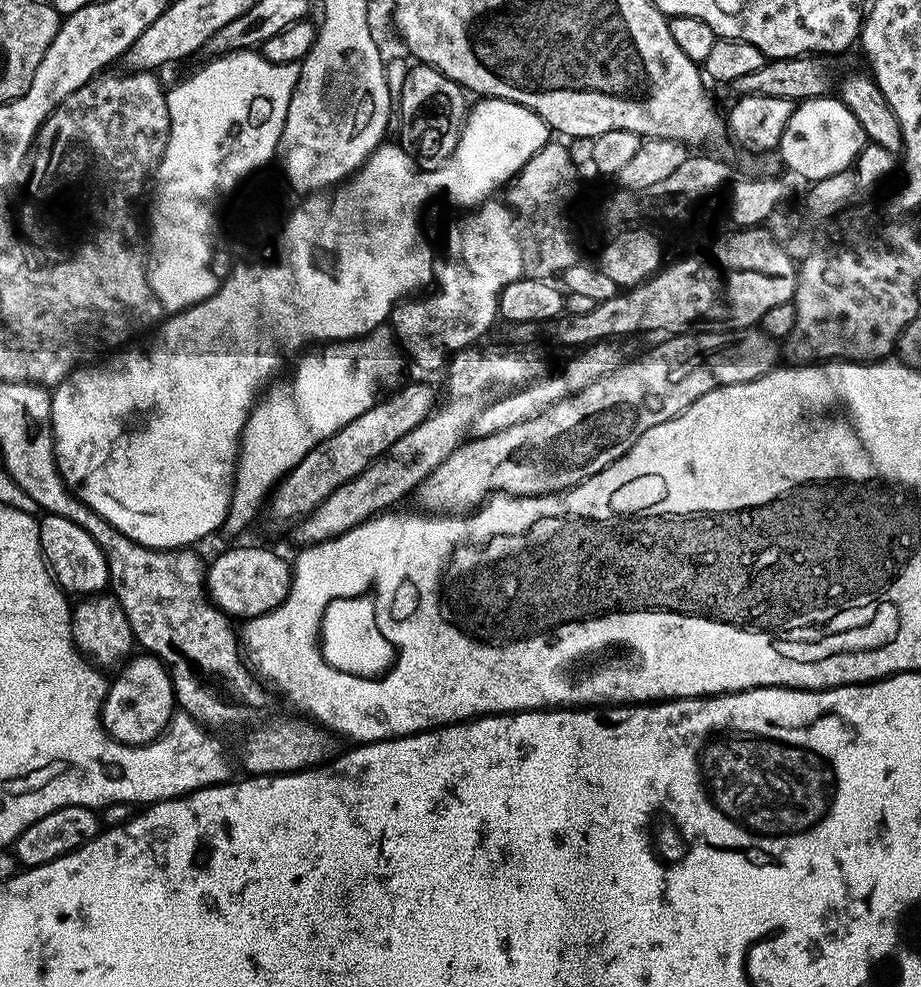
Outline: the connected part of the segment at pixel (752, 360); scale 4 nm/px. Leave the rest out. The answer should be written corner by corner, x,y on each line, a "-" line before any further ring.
760,326
750,328
737,328
734,332
694,332
691,334
672,334
661,344
653,346
649,352
644,352
636,361
625,362
621,364
618,370
614,370
609,376
602,377
598,382
594,382
590,386
586,386
586,390
582,390
573,396
567,396
564,400
558,402
542,410
542,414
538,414
536,418
530,418
530,422
518,422
518,426
510,426
510,430
502,430
498,434
490,434
479,438
469,439
467,442
456,448
454,454
450,458
446,458
446,462
442,462
442,466
438,466
438,470
434,470
416,489
415,499
420,499
420,504
425,513
428,514
447,514
450,516
462,516
477,508
493,494
503,494
505,496
550,496
554,492
567,492
573,488
575,484
582,483
586,478
590,478
594,474
598,474
602,470
606,470
614,462
618,462
618,458
625,456
634,446
634,442
638,442
638,438
642,438
642,434
646,434
646,430
650,430
650,426
658,426
662,422
666,422
670,418
674,418
678,414
682,414
682,410
686,410
694,402
698,402
698,398
702,398
702,394
706,394
715,388
722,386
730,386
731,384
741,384
742,382
750,382
765,376
767,372
771,372
777,367
778,361
781,359
782,348
778,340
769,336

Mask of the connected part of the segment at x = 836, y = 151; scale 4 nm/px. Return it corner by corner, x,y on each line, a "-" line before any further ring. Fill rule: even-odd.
829,94
810,97
808,100
799,101
793,107
790,122
786,122
786,130
782,130
778,155
784,159
784,164
790,171
797,172
798,175
805,176
813,182
819,182
839,172
848,172
860,157
865,143
866,137
858,118
854,118
854,114
844,105
843,100

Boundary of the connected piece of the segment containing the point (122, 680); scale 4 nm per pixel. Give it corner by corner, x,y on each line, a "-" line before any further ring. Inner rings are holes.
136,654
119,669
119,672
120,677
109,683
104,707
100,710
104,731
117,744
149,744
165,732
177,707
176,694
172,690
168,670
155,656

